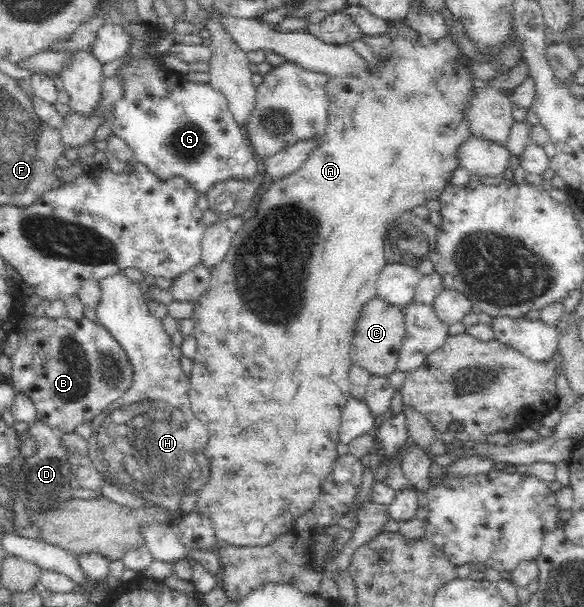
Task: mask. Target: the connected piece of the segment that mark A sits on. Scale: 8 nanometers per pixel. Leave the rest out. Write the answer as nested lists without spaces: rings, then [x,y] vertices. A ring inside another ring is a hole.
[[[395,21],[395,23],[392,23],[391,29],[388,30],[387,33],[392,38],[392,46],[394,49],[393,55],[388,60],[382,60],[380,67],[374,67],[376,68],[378,75],[374,77],[374,80],[371,83],[362,83],[361,81],[356,81],[349,77],[346,77],[346,79],[330,79],[330,85],[328,85],[328,92],[330,92],[330,117],[328,119],[327,127],[324,129],[325,135],[322,145],[314,149],[312,156],[304,163],[304,165],[302,165],[302,167],[300,167],[300,169],[298,169],[298,171],[274,180],[272,185],[270,185],[270,187],[263,193],[256,214],[251,220],[244,221],[242,227],[233,234],[229,251],[226,254],[226,259],[223,259],[220,265],[216,265],[216,267],[209,269],[209,272],[211,273],[210,288],[206,289],[206,291],[199,297],[197,301],[198,307],[196,307],[196,311],[192,313],[191,319],[194,325],[192,334],[194,334],[194,337],[198,340],[198,352],[196,357],[192,360],[192,371],[190,371],[191,376],[189,379],[189,401],[191,402],[194,416],[198,417],[198,419],[202,419],[202,423],[204,423],[204,425],[208,427],[208,431],[210,431],[210,441],[208,441],[208,445],[206,445],[206,459],[208,459],[208,465],[210,465],[210,475],[208,475],[206,483],[203,483],[200,486],[200,489],[194,493],[196,495],[196,505],[194,505],[193,513],[205,517],[205,519],[211,523],[211,528],[213,529],[213,534],[218,544],[222,543],[238,548],[266,547],[266,545],[278,539],[282,534],[292,532],[296,528],[296,521],[298,521],[304,513],[308,513],[309,511],[313,512],[316,501],[322,494],[322,483],[324,483],[326,477],[332,473],[334,463],[336,463],[339,456],[336,447],[341,443],[339,441],[341,413],[344,405],[346,405],[346,401],[351,397],[350,387],[348,386],[348,368],[352,364],[350,353],[352,339],[360,309],[362,309],[362,306],[371,297],[377,295],[377,277],[380,275],[383,265],[387,262],[383,252],[383,239],[386,235],[387,223],[390,222],[399,211],[409,210],[417,205],[422,205],[425,203],[426,199],[436,199],[442,186],[451,181],[452,170],[458,167],[458,164],[456,164],[455,153],[457,143],[470,134],[467,132],[467,127],[464,125],[462,116],[459,114],[459,109],[461,108],[463,99],[469,96],[469,91],[472,89],[472,78],[470,78],[468,67],[464,65],[464,60],[462,60],[464,59],[464,55],[458,49],[456,42],[454,42],[450,36],[447,36],[444,37],[442,41],[438,41],[438,43],[432,43],[429,39],[420,37],[414,30],[410,29],[408,25],[405,25],[403,21]],[[286,429],[304,429],[304,431],[314,431],[314,433],[290,433],[290,431],[286,431]]]

